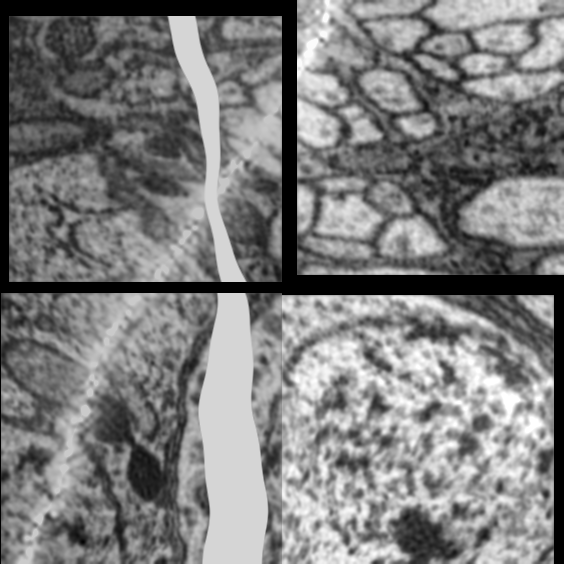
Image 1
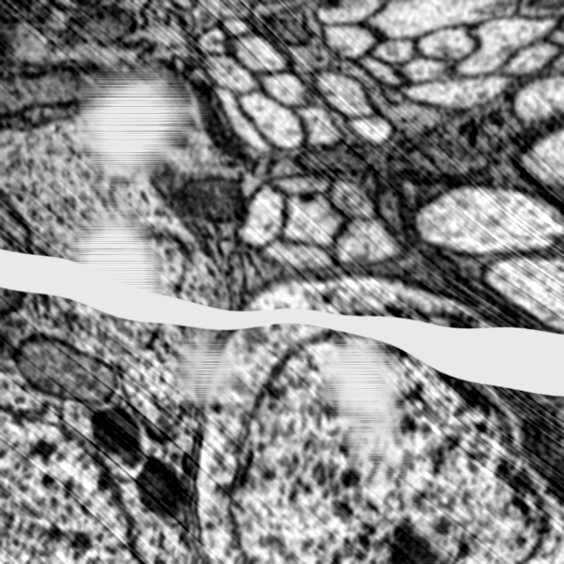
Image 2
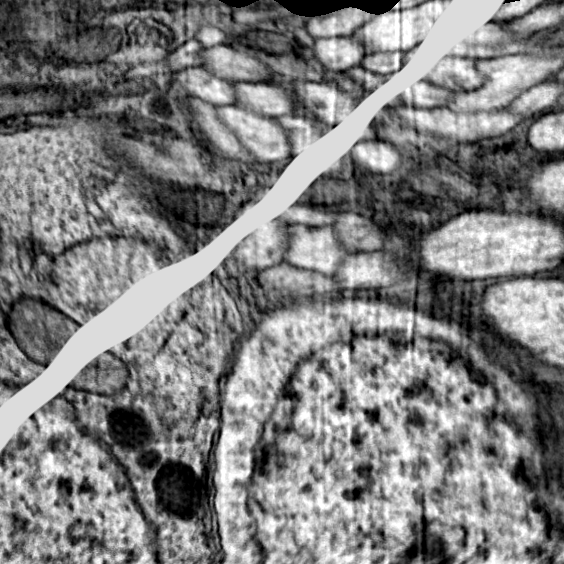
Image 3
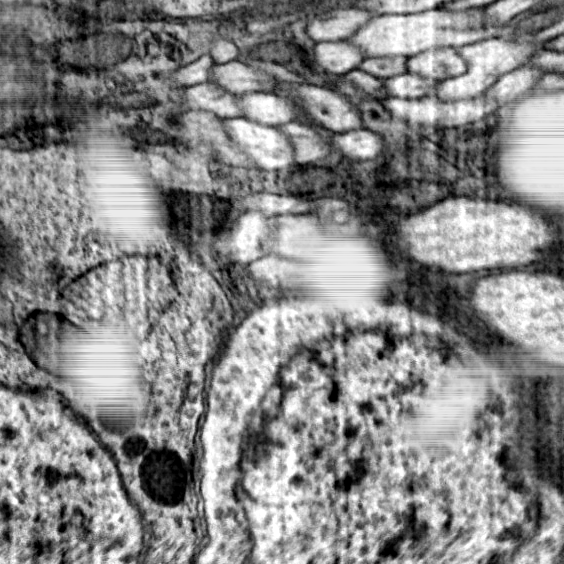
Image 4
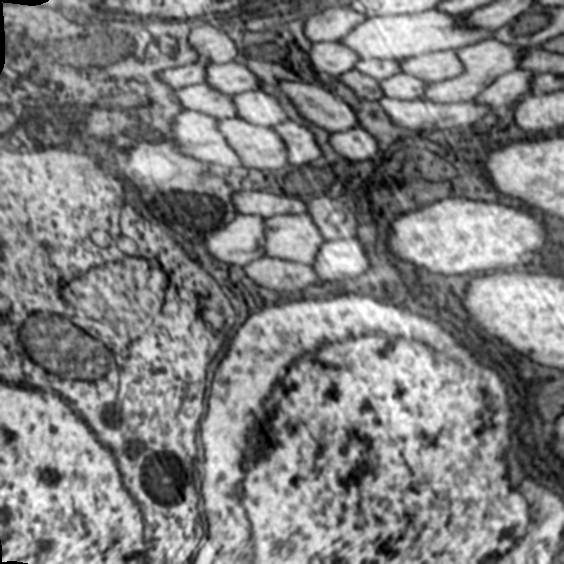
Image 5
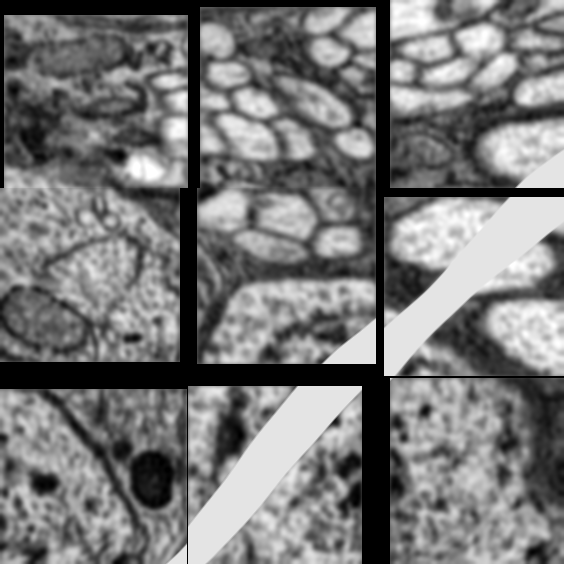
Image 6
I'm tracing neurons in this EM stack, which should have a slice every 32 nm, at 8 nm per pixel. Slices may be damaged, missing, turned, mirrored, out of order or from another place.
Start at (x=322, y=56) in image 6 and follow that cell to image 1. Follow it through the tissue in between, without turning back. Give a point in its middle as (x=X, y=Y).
(x=400, y=35)

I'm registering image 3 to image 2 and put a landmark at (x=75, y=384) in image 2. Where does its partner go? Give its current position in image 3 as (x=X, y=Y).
(x=88, y=376)

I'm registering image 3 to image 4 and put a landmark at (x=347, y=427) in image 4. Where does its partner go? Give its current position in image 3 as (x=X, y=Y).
(x=354, y=435)

